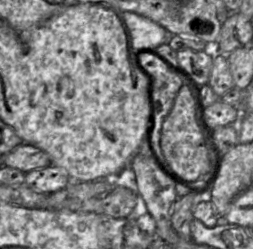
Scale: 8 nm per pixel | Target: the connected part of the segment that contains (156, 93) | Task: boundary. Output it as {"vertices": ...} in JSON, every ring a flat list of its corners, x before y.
{"vertices":[[148,51,137,54,141,68,151,78,150,98,154,110,151,145,156,154,165,161,160,146,161,127,173,107,177,93,185,83,179,75,161,63,154,68,148,68,144,62,149,56]]}

